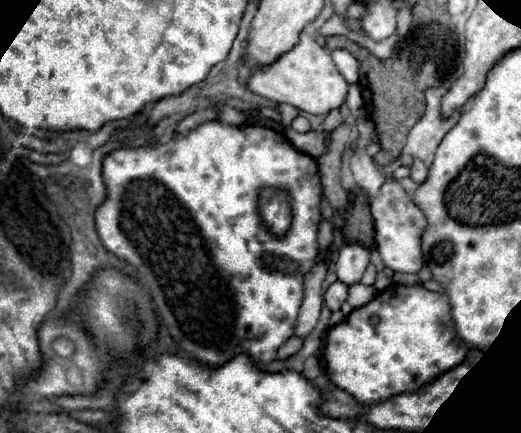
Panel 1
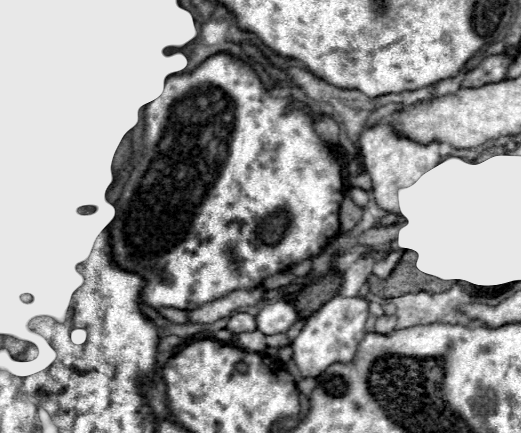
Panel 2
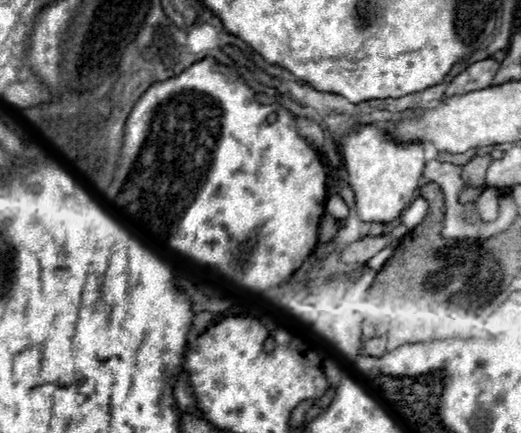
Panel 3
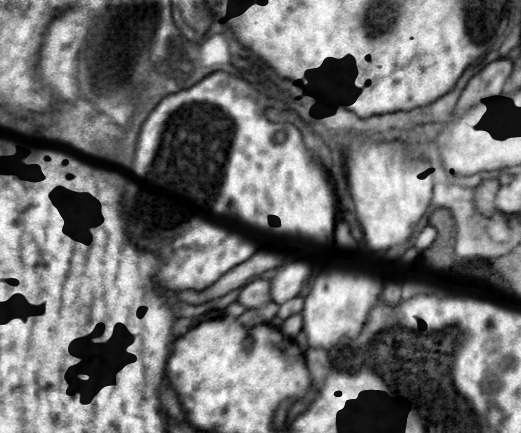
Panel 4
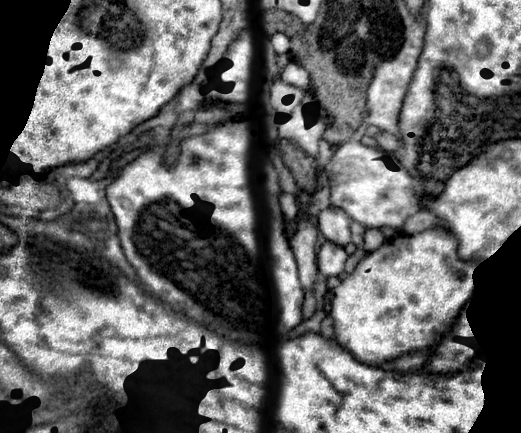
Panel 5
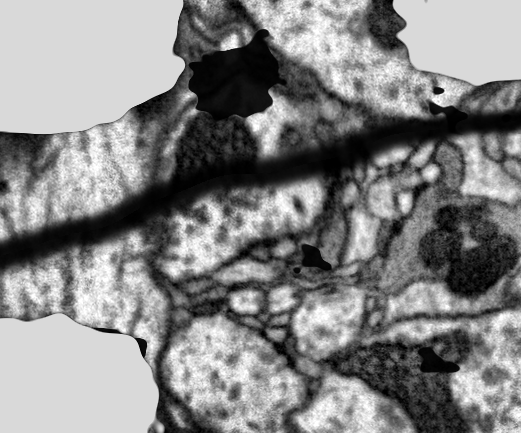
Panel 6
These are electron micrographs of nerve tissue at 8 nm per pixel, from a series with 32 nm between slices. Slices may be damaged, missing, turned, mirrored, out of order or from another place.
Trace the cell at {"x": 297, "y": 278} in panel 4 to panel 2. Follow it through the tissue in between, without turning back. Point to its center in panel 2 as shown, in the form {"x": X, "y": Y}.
{"x": 277, "y": 318}

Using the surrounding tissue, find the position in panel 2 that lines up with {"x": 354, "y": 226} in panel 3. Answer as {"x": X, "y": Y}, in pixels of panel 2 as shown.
{"x": 376, "y": 212}

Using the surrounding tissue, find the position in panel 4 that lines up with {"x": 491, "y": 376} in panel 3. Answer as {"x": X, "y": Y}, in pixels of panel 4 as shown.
{"x": 501, "y": 336}

